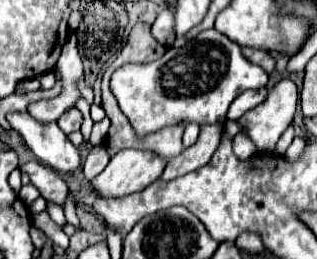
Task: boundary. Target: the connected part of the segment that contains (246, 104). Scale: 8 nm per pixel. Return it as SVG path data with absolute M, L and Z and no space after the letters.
M267 88L261 90L245 90L245 94L239 94L233 102L233 106L229 106L229 114L227 120L237 120L241 114L245 114L247 110L255 108L257 104L261 104L267 98Z

